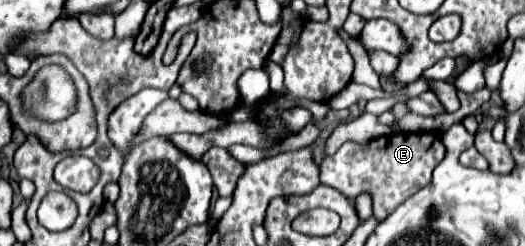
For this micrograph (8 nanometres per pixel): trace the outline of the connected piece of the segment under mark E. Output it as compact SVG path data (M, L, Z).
M418 132L418 134L388 134L366 144L346 142L334 156L326 156L320 162L320 182L336 188L346 198L356 198L362 192L372 196L374 218L382 222L388 214L400 206L408 196L428 186L432 170L444 160L446 146L440 140L440 132Z

